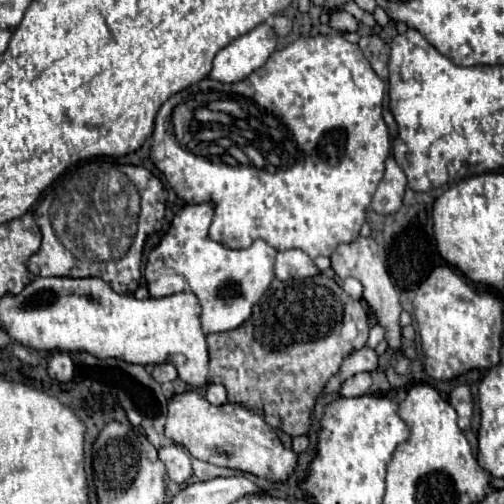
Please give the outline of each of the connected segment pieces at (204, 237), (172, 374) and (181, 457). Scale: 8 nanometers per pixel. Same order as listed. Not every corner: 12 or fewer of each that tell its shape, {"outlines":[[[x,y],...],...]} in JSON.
{"outlines":[[[213,203],[185,204],[147,255],[153,299],[193,293],[205,335],[237,329],[277,251],[209,239]],[[159,363],[153,379],[159,383],[175,381],[177,369],[171,363]],[[179,445],[159,449],[169,481],[183,485],[193,475],[191,459]]]}

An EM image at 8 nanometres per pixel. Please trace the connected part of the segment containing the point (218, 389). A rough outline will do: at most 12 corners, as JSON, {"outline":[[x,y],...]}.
{"outline":[[209,385],[205,399],[211,405],[227,403],[223,385]]}

